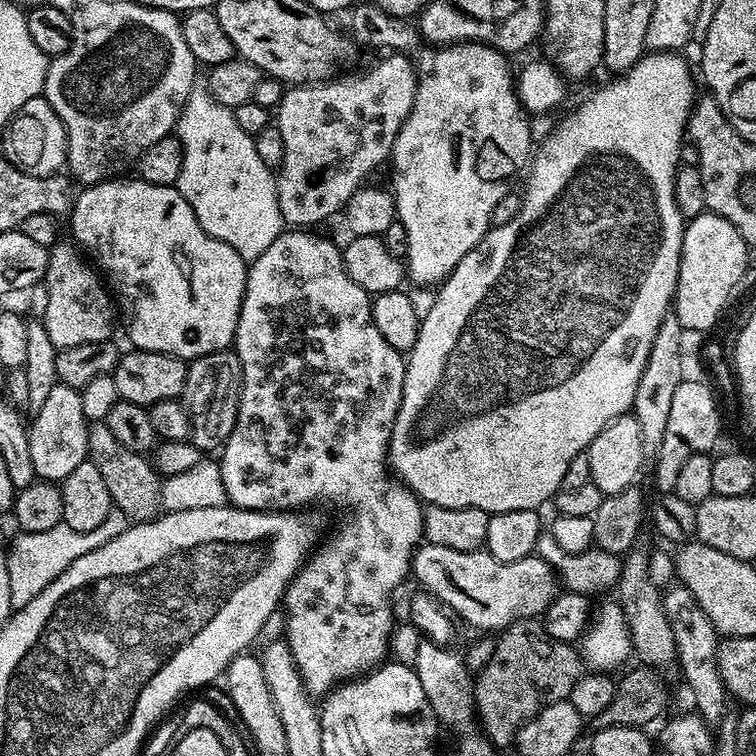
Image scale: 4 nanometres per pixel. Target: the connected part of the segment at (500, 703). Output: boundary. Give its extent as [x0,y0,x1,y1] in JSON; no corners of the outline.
[474,619,585,749]

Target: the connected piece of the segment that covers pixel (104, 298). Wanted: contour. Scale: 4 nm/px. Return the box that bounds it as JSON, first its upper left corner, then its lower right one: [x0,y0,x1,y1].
[42,243,114,350]

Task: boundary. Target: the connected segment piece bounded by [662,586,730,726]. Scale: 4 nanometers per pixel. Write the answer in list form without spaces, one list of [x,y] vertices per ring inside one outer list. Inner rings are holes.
[[[673,586],[663,593],[664,613],[674,630],[676,639],[676,658],[678,669],[684,675],[688,688],[692,691],[692,700],[696,703],[695,715],[702,717],[710,726],[719,726],[729,711],[730,693],[722,682],[722,674],[718,670],[718,650],[722,640],[716,631],[714,622],[706,618],[706,610],[698,606],[698,598],[690,594],[683,586]]]

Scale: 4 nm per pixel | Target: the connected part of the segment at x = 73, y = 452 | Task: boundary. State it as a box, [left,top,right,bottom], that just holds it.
[28,382,90,482]

